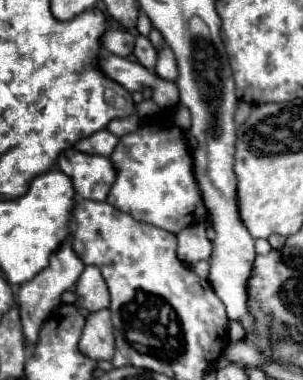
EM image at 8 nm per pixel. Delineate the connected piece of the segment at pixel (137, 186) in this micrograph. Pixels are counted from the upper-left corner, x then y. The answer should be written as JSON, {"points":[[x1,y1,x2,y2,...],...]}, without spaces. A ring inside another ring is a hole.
{"points":[[172,123,148,125,124,135,112,153,112,161,118,167,118,177,106,201,116,209,170,233,206,219,206,207,192,171,192,151,184,133]]}

